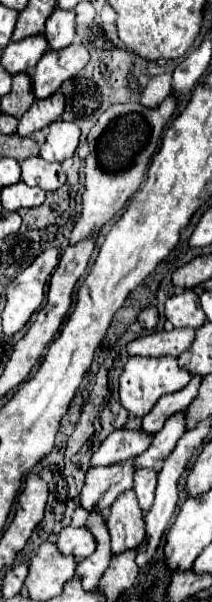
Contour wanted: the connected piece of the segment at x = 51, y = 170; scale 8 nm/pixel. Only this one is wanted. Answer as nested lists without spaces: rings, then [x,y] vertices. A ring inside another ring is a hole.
[[[28,157],[22,163],[22,181],[30,187],[56,191],[66,183],[66,173],[60,163],[48,163],[42,157]]]

